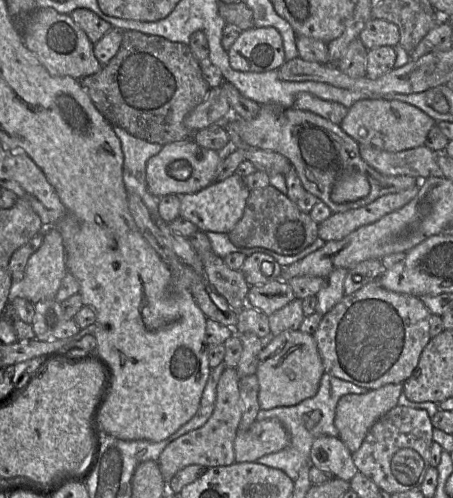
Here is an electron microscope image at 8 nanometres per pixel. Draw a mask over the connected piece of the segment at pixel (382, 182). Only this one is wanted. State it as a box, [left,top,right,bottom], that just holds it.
[236,103,417,213]

